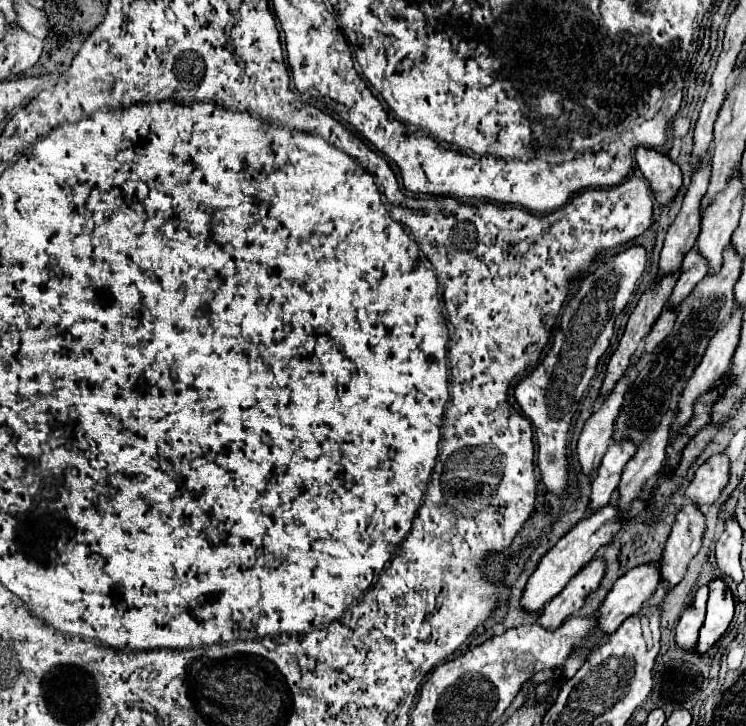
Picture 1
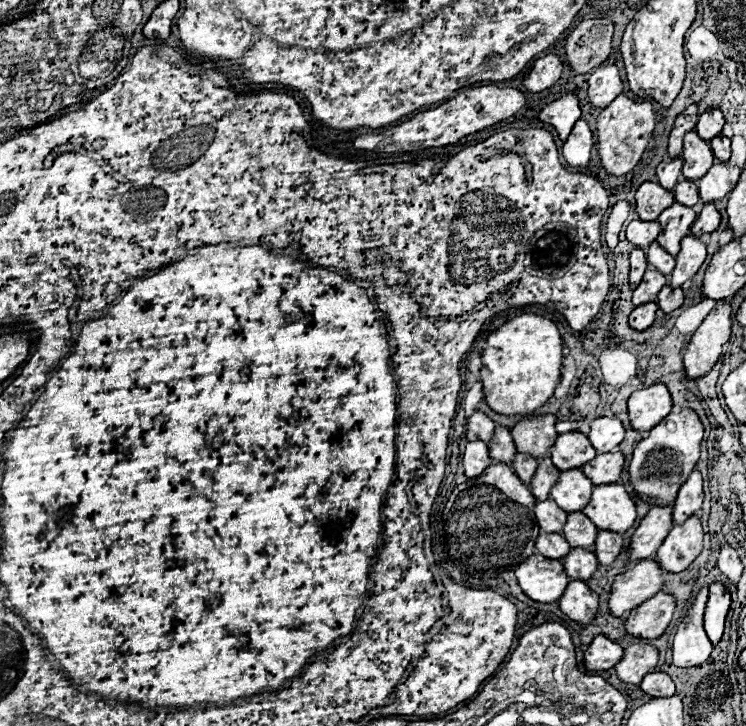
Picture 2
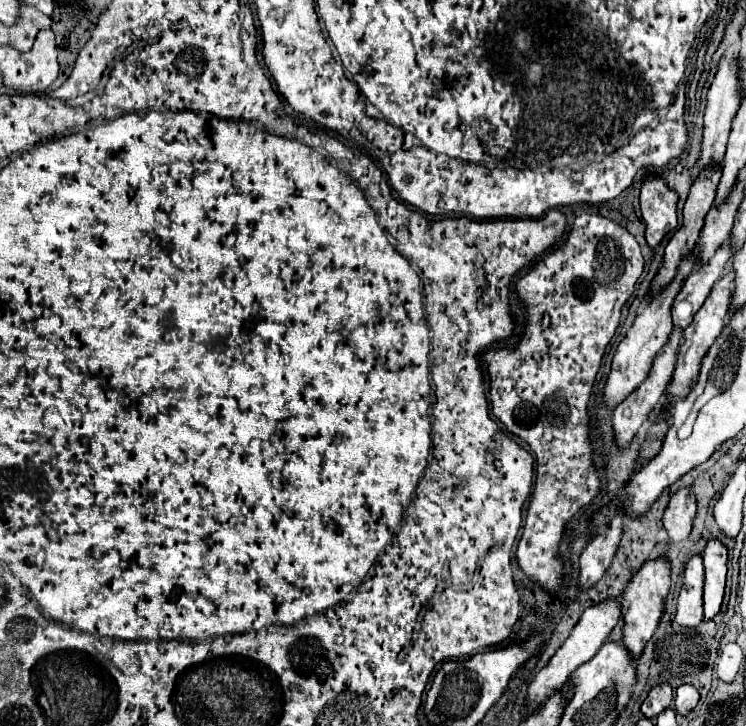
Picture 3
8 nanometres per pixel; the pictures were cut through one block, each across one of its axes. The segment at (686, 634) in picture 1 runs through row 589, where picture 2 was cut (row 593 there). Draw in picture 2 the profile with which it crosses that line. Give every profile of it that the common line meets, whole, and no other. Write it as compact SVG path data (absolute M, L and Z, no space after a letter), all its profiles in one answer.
M704 586L696 598L688 614L682 618L678 632L672 640L672 652L674 652L674 666L678 668L692 668L700 666L710 658L712 642L708 640L704 628L702 628L702 616L706 608L708 588Z

